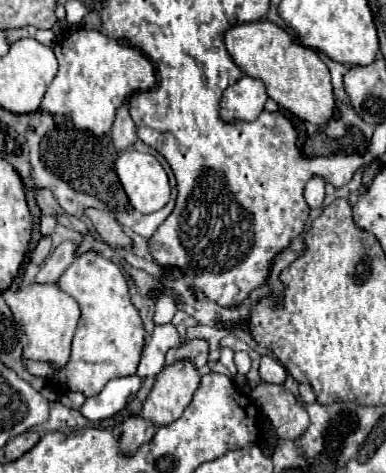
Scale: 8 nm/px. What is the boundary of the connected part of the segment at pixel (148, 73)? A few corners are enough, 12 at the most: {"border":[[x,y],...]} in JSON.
{"border":[[77,28],[41,110],[95,136],[157,82],[141,50]]}

